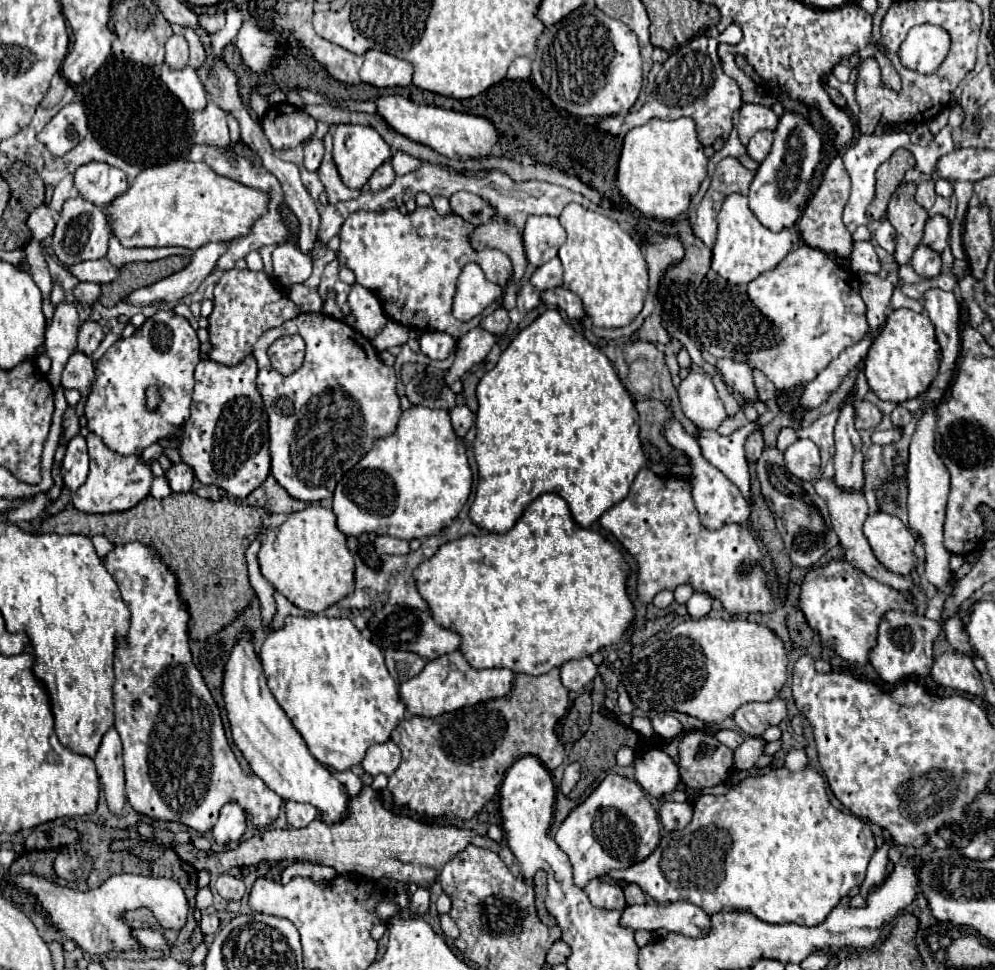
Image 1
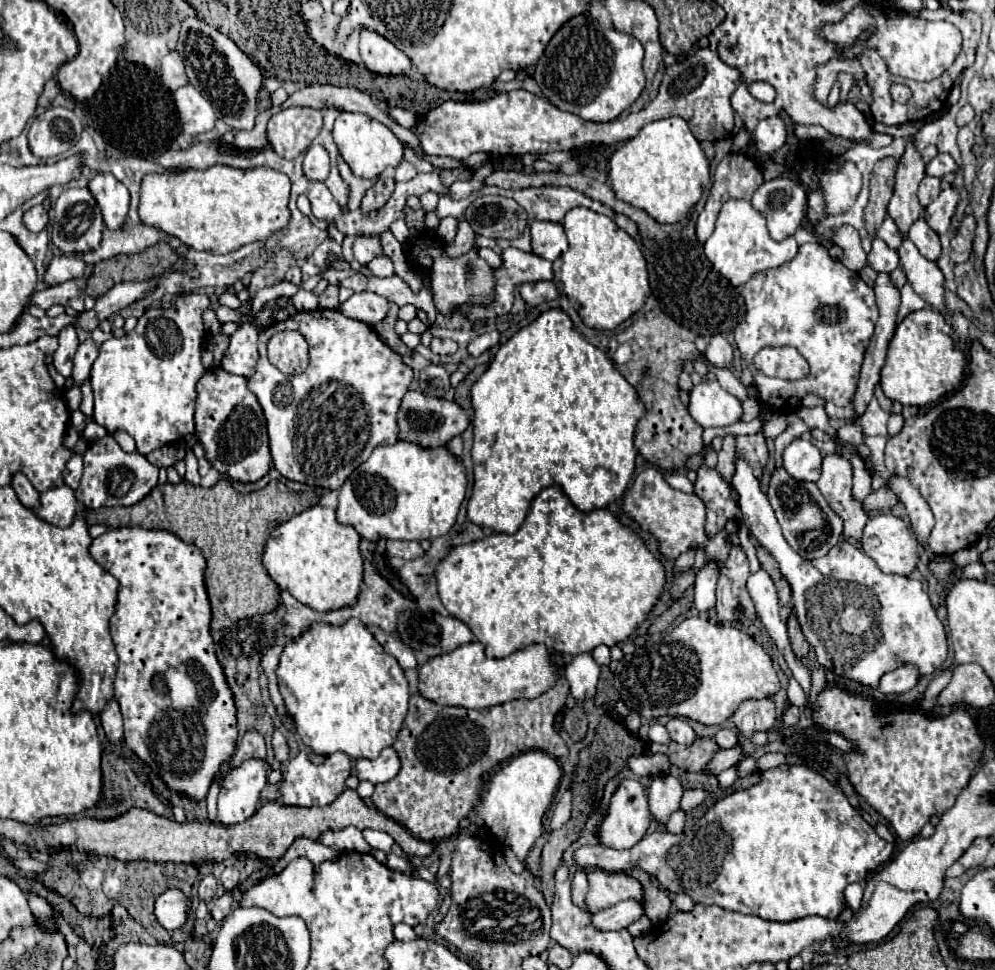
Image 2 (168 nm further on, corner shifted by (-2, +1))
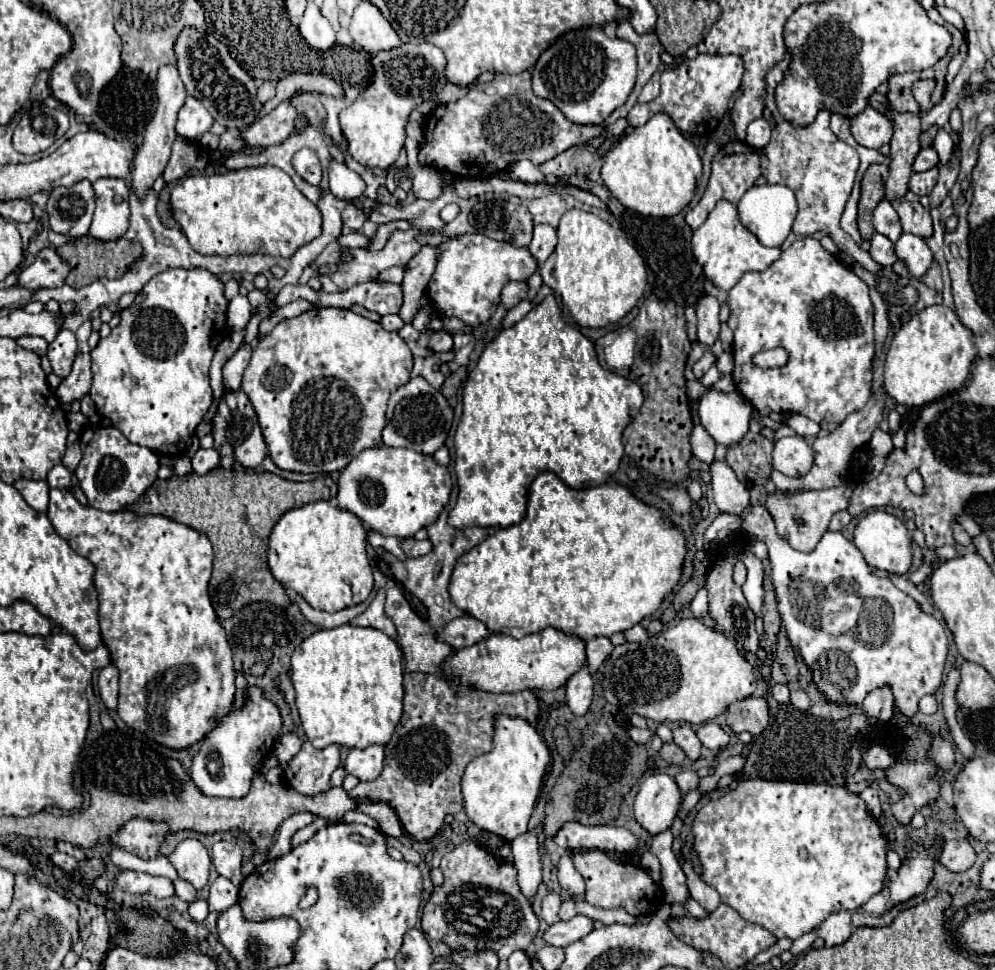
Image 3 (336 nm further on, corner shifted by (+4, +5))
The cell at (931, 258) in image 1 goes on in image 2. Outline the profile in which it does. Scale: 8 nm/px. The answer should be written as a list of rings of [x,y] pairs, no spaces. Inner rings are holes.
[[[919,218],[911,230],[909,230],[909,240],[917,246],[917,250],[921,252],[921,256],[925,256],[927,260],[937,262],[941,256],[941,244],[939,244],[939,236],[927,226],[927,222],[923,218]]]

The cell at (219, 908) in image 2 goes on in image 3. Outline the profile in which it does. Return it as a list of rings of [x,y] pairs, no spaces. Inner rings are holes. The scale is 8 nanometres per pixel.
[[[219,876],[211,884],[211,894],[209,894],[209,910],[211,912],[223,912],[229,906],[233,906],[239,900],[239,888],[233,886],[231,880]]]

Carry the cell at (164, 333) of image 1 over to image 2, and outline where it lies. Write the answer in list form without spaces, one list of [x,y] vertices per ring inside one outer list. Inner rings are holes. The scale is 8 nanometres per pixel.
[[[203,294],[179,296],[169,310],[153,308],[147,310],[139,320],[135,330],[121,338],[111,338],[99,346],[99,356],[91,368],[91,386],[95,396],[95,414],[93,420],[103,426],[109,434],[117,430],[125,430],[133,436],[137,444],[137,452],[149,454],[155,448],[165,444],[173,444],[187,434],[195,432],[193,424],[193,408],[195,408],[195,384],[205,372],[201,364],[201,348],[203,348],[203,310],[209,308],[209,298]]]

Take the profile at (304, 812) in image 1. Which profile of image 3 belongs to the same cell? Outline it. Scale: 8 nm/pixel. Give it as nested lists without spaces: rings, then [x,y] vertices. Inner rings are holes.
[[[309,740],[303,742],[299,754],[289,762],[285,778],[291,788],[313,796],[329,790],[329,776],[339,766],[339,746],[317,750]]]

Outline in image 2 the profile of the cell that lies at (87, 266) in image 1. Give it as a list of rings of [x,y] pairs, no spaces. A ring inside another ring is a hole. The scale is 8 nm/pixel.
[[[55,256],[45,272],[45,282],[49,286],[57,286],[61,282],[73,280],[73,278],[89,278],[93,274],[93,266],[83,262],[81,258],[75,256]]]

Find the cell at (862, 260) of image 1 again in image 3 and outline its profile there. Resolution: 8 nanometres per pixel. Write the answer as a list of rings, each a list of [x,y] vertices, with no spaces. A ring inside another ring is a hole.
[[[873,234],[869,254],[881,266],[893,266],[893,262],[897,260],[895,250],[893,250],[893,242],[887,240],[887,236],[883,236],[883,234]]]

